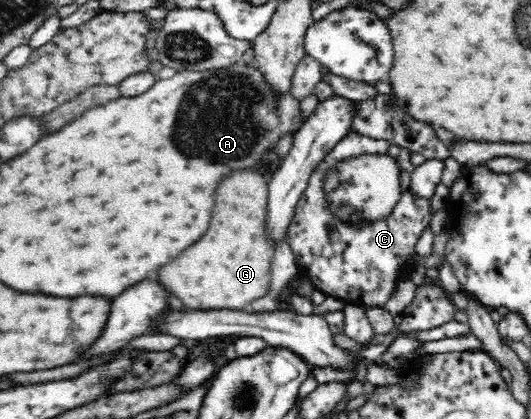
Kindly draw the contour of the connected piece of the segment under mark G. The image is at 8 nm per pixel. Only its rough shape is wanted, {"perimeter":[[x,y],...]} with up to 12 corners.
{"perimeter":[[268,183],[217,190],[207,234],[157,277],[187,310],[269,292]]}

